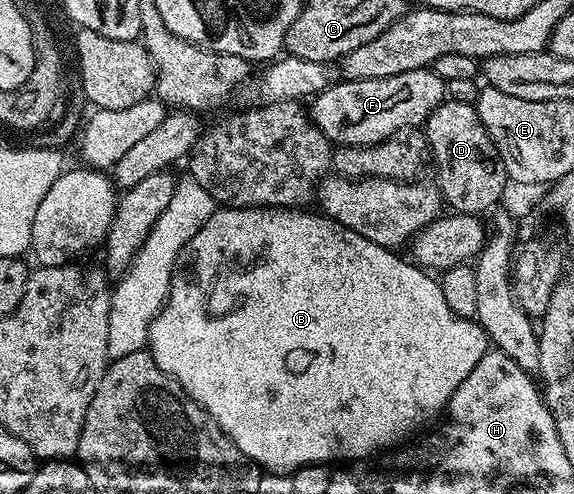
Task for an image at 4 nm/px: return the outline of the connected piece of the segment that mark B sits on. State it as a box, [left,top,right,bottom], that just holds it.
[147,206,489,476]

